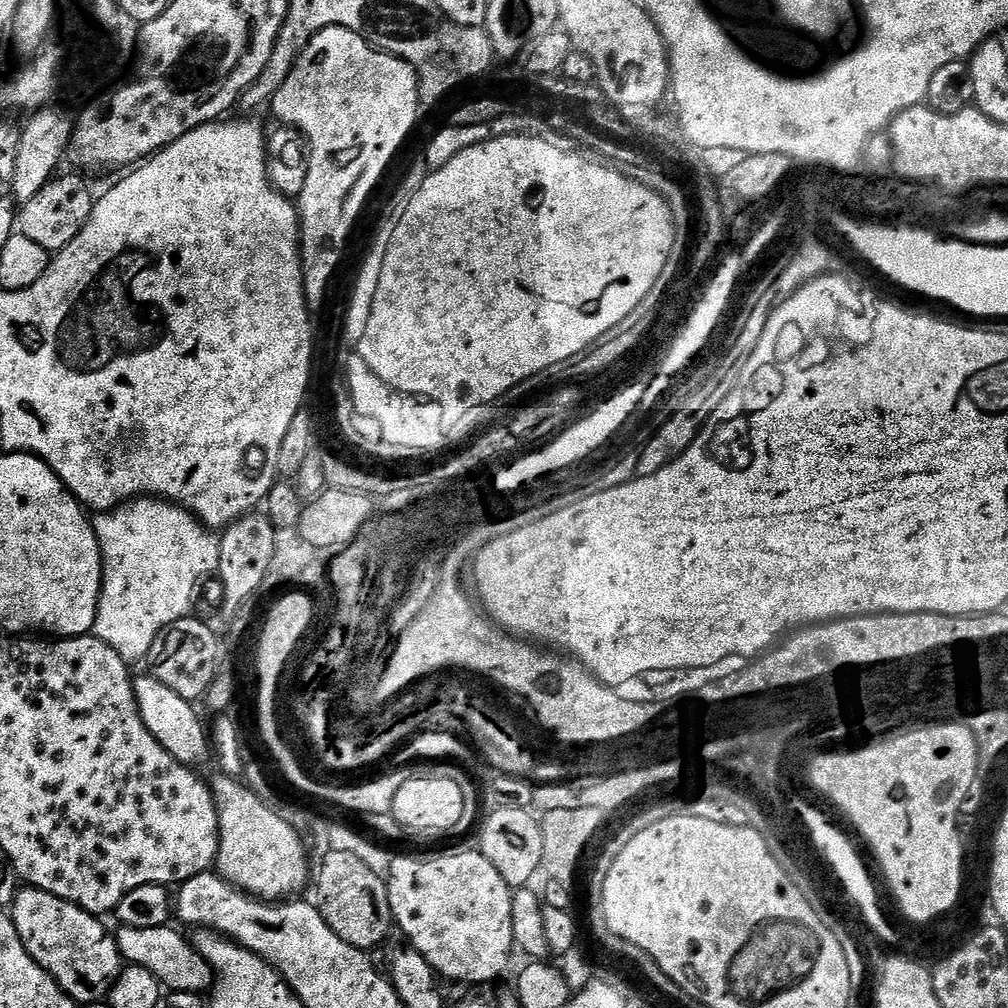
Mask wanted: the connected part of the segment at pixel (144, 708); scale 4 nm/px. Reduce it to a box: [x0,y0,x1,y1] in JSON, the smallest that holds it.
[134,674,210,766]

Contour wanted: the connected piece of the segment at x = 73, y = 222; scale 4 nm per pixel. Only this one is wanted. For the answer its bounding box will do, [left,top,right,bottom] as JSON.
[16,174,94,254]

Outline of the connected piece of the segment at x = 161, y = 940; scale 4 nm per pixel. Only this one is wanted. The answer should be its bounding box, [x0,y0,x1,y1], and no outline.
[114,926,213,993]

